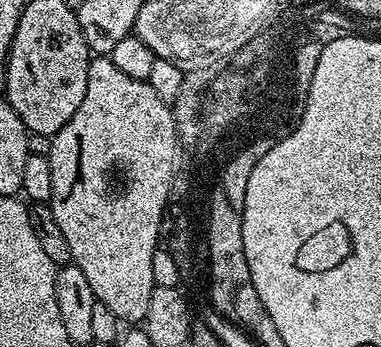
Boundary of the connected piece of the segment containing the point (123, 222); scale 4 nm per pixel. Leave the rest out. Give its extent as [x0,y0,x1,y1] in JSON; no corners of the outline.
[47,62,178,322]

